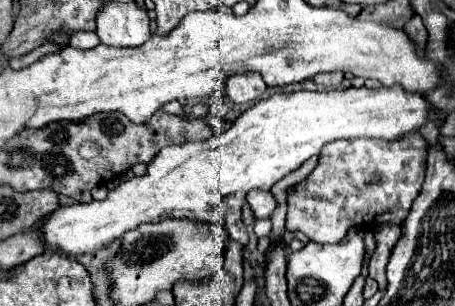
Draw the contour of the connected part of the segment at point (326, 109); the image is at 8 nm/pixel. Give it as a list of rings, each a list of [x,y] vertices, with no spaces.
[[[383,86],[379,90],[369,88],[347,88],[347,90],[331,90],[331,92],[293,92],[293,94],[273,94],[267,100],[257,102],[249,110],[245,110],[233,126],[209,140],[189,140],[177,146],[163,148],[157,158],[147,166],[147,174],[141,178],[131,178],[121,182],[117,188],[109,190],[107,198],[89,204],[73,204],[57,208],[43,220],[41,232],[43,240],[49,246],[57,244],[67,256],[83,254],[97,250],[113,240],[119,240],[127,230],[137,228],[143,222],[161,222],[165,218],[189,218],[189,220],[207,220],[217,222],[225,220],[229,236],[237,240],[243,248],[249,244],[249,234],[241,220],[241,204],[249,190],[269,190],[277,180],[285,174],[297,170],[305,160],[319,154],[321,148],[339,138],[355,140],[355,138],[383,138],[395,140],[405,132],[419,130],[429,116],[429,104],[419,92],[407,92],[401,86]]]

